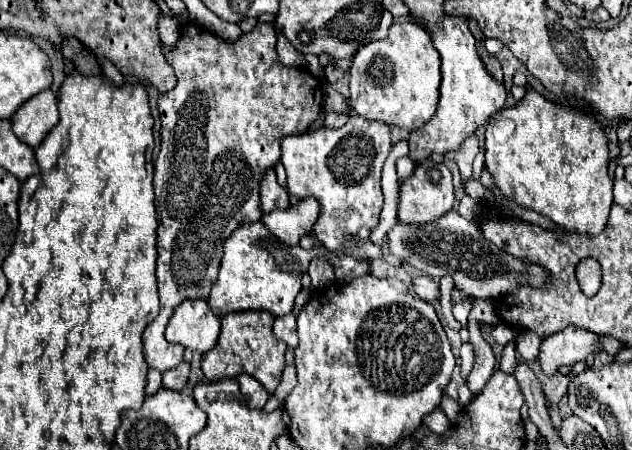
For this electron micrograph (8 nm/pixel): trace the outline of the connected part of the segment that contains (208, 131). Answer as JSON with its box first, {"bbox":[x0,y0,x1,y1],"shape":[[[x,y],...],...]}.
{"bbox":[143,22,323,374],"shape":[[[183,22],[181,28],[179,28],[181,36],[179,36],[179,42],[175,46],[165,46],[163,44],[163,56],[167,58],[167,62],[173,66],[175,74],[177,74],[177,86],[167,92],[167,94],[161,94],[159,100],[157,100],[157,108],[159,108],[159,118],[161,118],[161,150],[159,150],[159,156],[155,160],[155,208],[157,208],[157,216],[159,216],[159,228],[157,228],[157,252],[159,252],[159,258],[157,258],[157,286],[159,286],[159,300],[161,300],[161,312],[159,316],[145,328],[143,332],[143,346],[145,346],[145,360],[149,364],[149,368],[153,370],[159,370],[161,374],[175,368],[177,364],[181,364],[183,360],[183,346],[177,346],[177,344],[171,344],[165,340],[165,326],[167,326],[167,320],[169,316],[173,314],[173,310],[183,302],[183,300],[189,300],[189,298],[203,298],[207,300],[209,298],[209,292],[211,292],[211,286],[213,282],[217,280],[217,272],[219,272],[219,266],[221,266],[221,244],[231,236],[231,232],[235,232],[241,224],[253,224],[253,222],[259,222],[261,216],[263,216],[263,210],[261,210],[261,202],[259,202],[259,190],[261,190],[261,176],[265,176],[265,170],[273,168],[279,158],[281,158],[281,140],[289,134],[301,134],[307,130],[307,126],[311,122],[317,120],[317,116],[321,114],[321,102],[323,102],[323,90],[321,90],[321,82],[309,74],[305,68],[291,68],[291,66],[285,66],[279,62],[277,58],[277,32],[275,32],[275,26],[273,24],[257,24],[251,32],[247,34],[241,34],[237,40],[229,42],[229,40],[223,40],[219,36],[213,36],[211,32],[205,32],[201,30],[201,26],[197,26],[195,22]]]}

